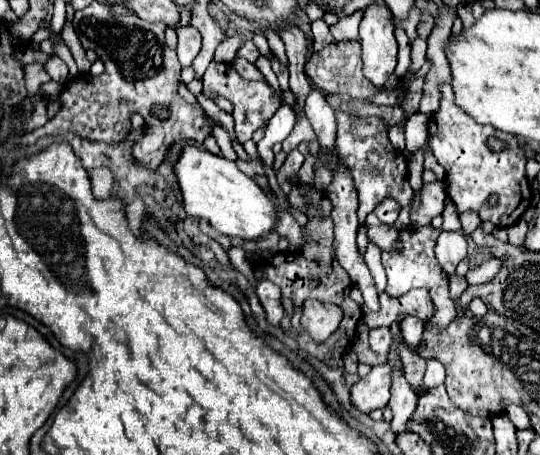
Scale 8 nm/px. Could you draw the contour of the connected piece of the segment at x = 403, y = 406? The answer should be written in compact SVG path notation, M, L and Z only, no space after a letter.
M392 325L392 345L388 349L388 363L392 365L392 387L390 387L390 407L392 407L392 431L394 433L402 433L404 431L404 423L410 419L412 415L412 409L416 409L416 399L418 395L412 391L410 383L406 381L406 375L404 375L404 365L402 365L402 359L400 359L400 353L398 353L398 347L402 345L402 337L400 337L400 329L398 325Z

